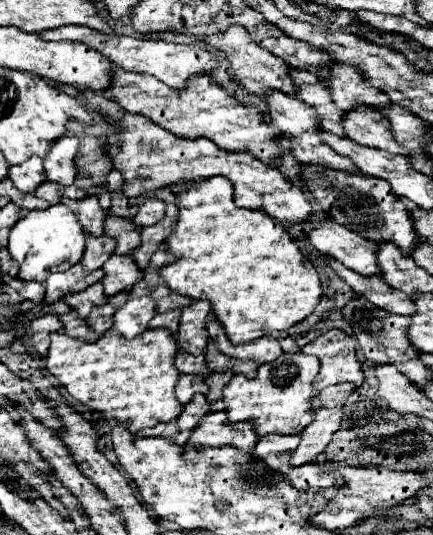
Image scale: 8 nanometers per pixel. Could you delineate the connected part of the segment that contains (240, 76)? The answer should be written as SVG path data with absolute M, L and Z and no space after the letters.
M239 25L229 27L225 33L211 35L205 41L209 45L217 47L225 55L225 59L231 63L231 69L229 69L231 73L229 75L245 91L249 91L249 93L253 93L253 95L257 95L261 99L265 99L269 91L281 91L285 95L295 95L295 83L291 79L291 67L283 59L271 55L269 51L265 51L263 47L259 47L257 43L253 43L253 39L249 37L249 33L245 29L241 29Z

